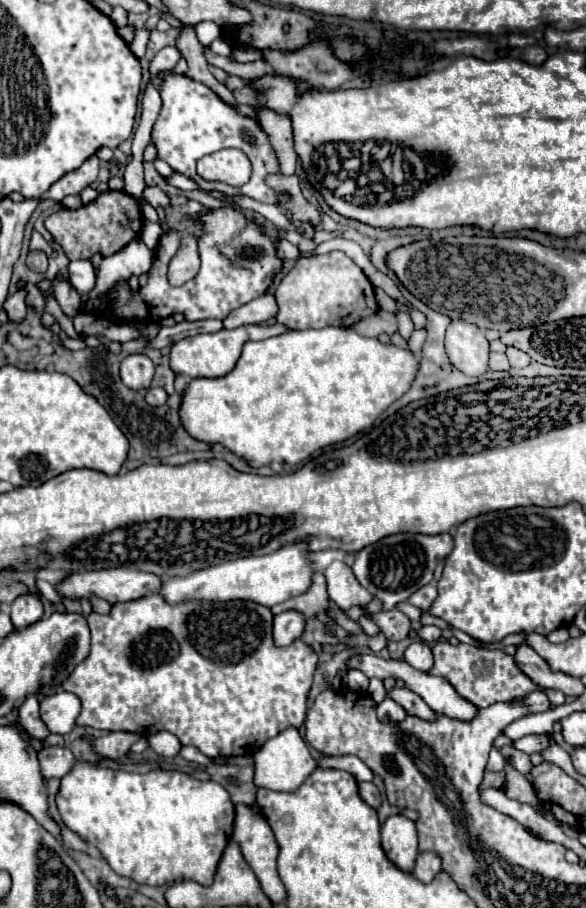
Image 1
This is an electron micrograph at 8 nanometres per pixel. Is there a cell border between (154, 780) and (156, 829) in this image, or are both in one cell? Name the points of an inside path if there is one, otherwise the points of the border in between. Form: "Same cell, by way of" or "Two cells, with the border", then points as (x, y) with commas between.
Same cell, by way of (158, 805)

